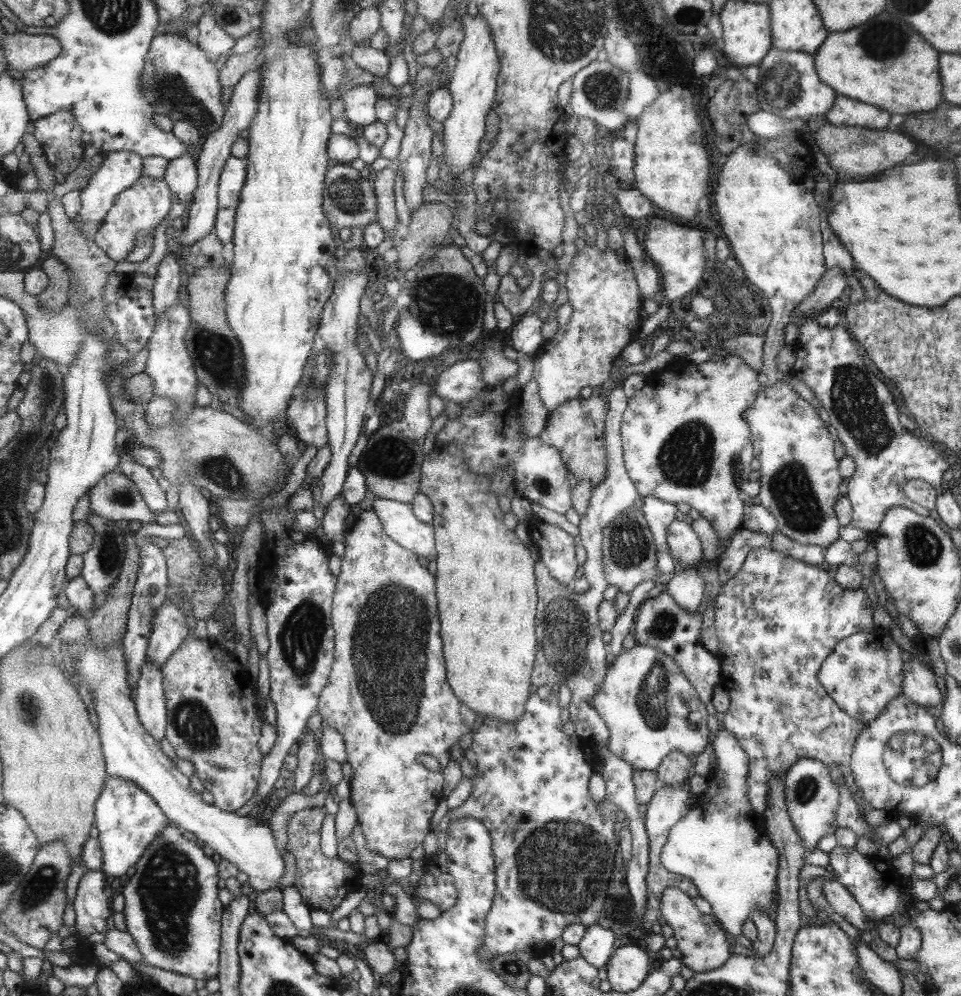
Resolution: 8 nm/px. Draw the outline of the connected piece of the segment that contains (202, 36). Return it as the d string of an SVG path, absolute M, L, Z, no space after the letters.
M216 6L205 11L196 24L198 27L198 40L208 56L213 60L219 60L221 54L229 52L235 46L235 39L233 38L219 23L216 21Z

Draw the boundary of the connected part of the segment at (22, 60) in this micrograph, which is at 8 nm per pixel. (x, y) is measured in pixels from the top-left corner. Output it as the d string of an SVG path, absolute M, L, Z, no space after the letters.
M16 31L7 34L2 40L9 61L9 69L15 69L23 74L35 70L62 53L62 44L53 35L31 35Z

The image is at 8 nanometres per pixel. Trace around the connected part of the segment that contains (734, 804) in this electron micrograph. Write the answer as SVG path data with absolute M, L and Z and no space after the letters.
M719 728L711 741L715 752L716 767L712 768L705 780L707 789L695 796L695 802L687 814L668 832L668 840L660 852L660 863L669 872L688 878L698 890L698 896L710 904L711 915L715 916L729 936L743 934L744 920L757 912L772 916L775 909L776 874L779 859L776 847L771 843L764 825L764 817L757 813L747 797L749 758L741 748L736 736Z

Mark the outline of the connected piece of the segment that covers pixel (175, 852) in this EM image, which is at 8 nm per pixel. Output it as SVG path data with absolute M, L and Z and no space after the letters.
M170 823L150 845L143 858L136 864L135 873L123 886L126 898L124 911L128 932L133 935L143 953L144 964L163 968L194 980L211 980L220 975L222 921L226 907L219 900L219 868L217 862L207 857L203 845L189 841L181 835L181 829Z

